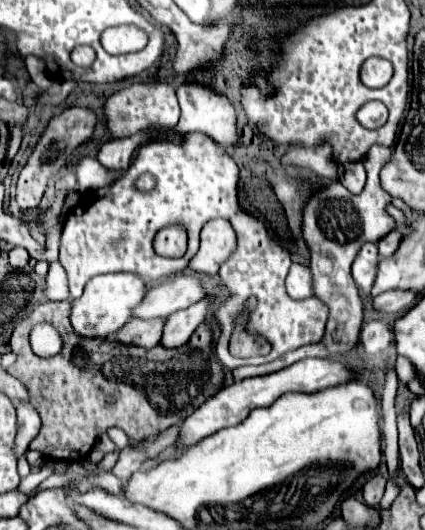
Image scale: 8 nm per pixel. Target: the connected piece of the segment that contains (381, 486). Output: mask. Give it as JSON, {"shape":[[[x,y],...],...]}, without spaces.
{"shape":[[[375,475],[373,479],[369,479],[365,483],[365,487],[363,487],[363,499],[365,499],[365,503],[369,507],[373,507],[373,505],[377,505],[381,501],[383,491],[385,491],[385,483],[387,483],[387,479],[381,477],[381,475]]]}

